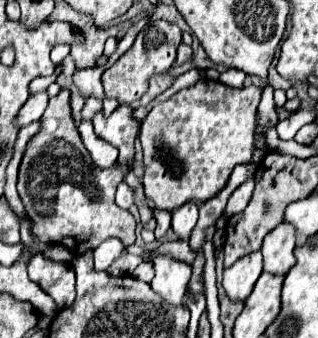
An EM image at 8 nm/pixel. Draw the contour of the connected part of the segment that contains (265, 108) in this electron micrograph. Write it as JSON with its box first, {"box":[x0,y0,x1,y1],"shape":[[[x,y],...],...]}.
{"box":[257,85,277,135],"shape":[[[267,85],[262,91],[261,100],[257,109],[259,125],[261,125],[261,133],[263,135],[267,131],[267,123],[277,123],[277,112],[273,95],[274,89],[271,85]]]}

